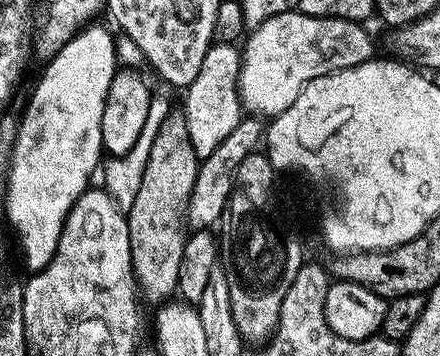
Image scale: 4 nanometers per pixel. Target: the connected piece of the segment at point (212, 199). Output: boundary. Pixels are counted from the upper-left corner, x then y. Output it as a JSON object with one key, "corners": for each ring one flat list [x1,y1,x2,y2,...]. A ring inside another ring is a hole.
{"corners":[[244,116,240,118,237,128,217,144,217,148,207,158,199,163,196,173,196,183,193,184,189,213,189,226,192,231,205,230,214,227,227,210,227,200,231,197,231,190,235,186,235,173,241,168,241,160,245,156,256,153,265,138,265,126,258,117]]}

